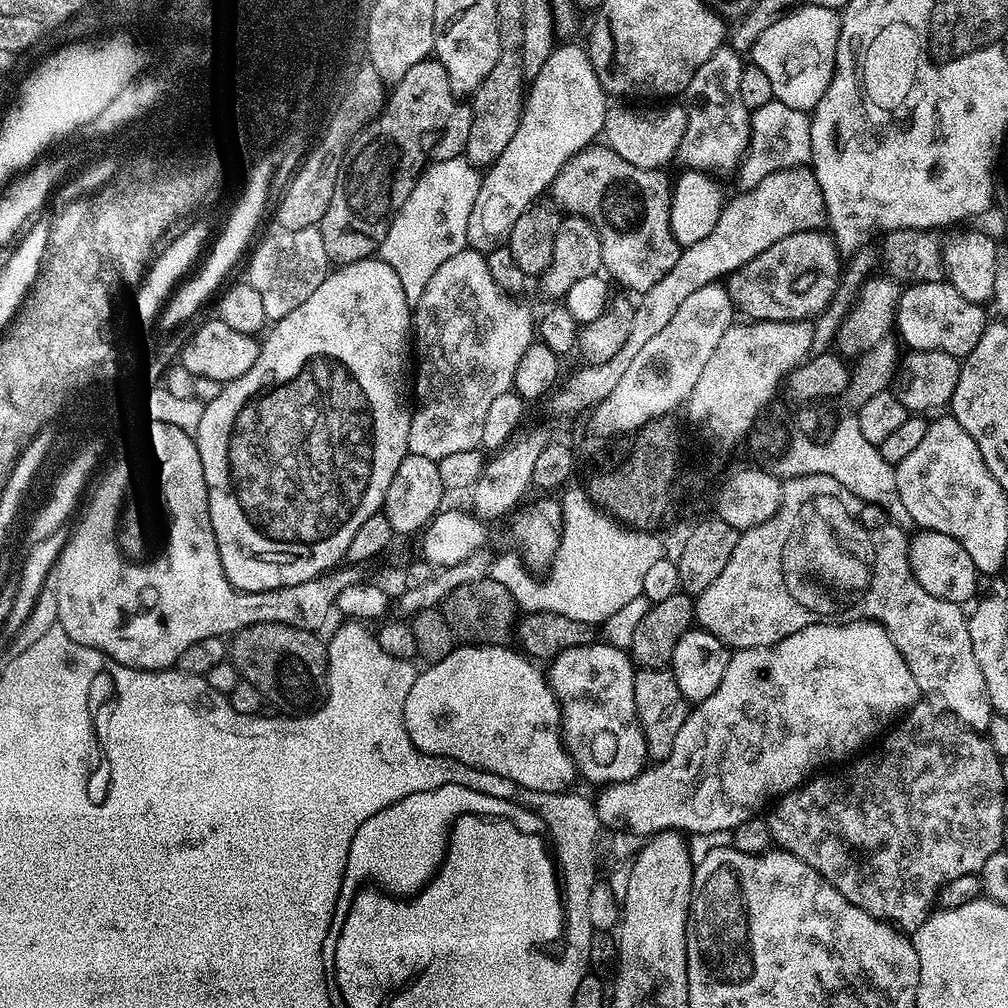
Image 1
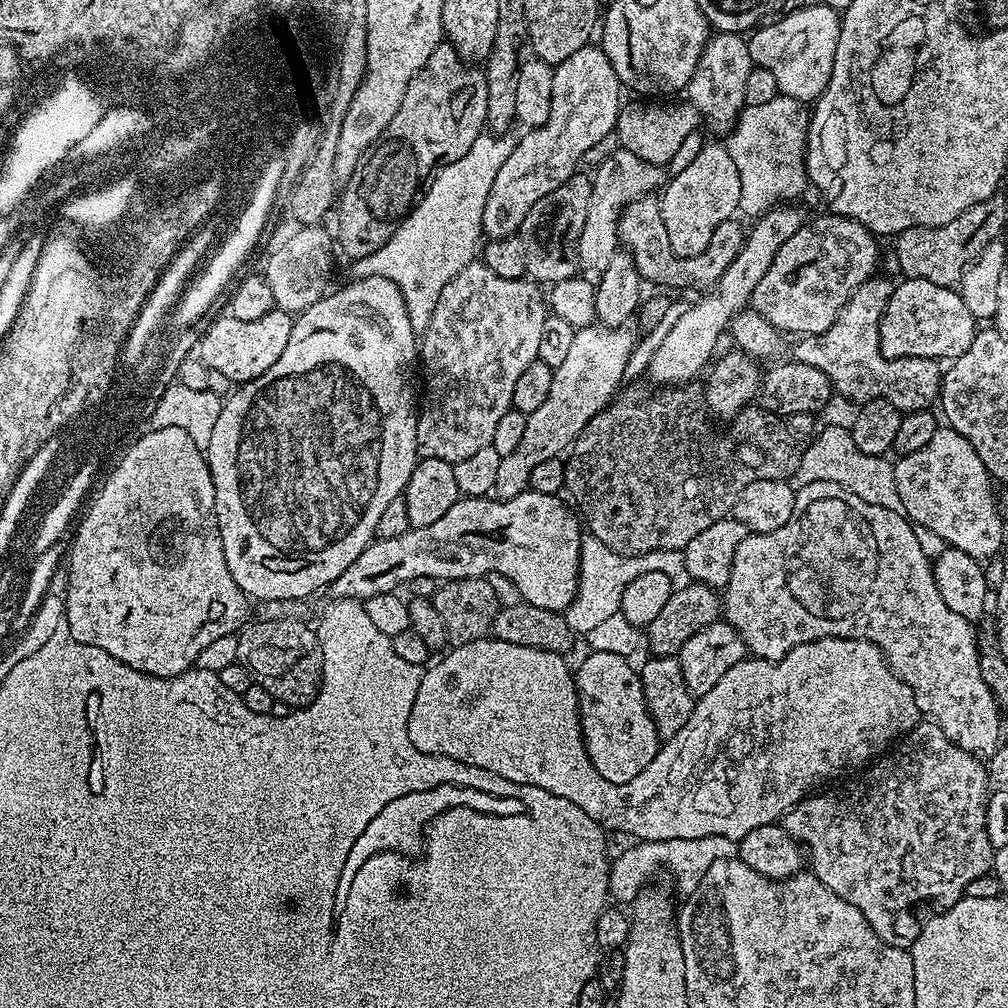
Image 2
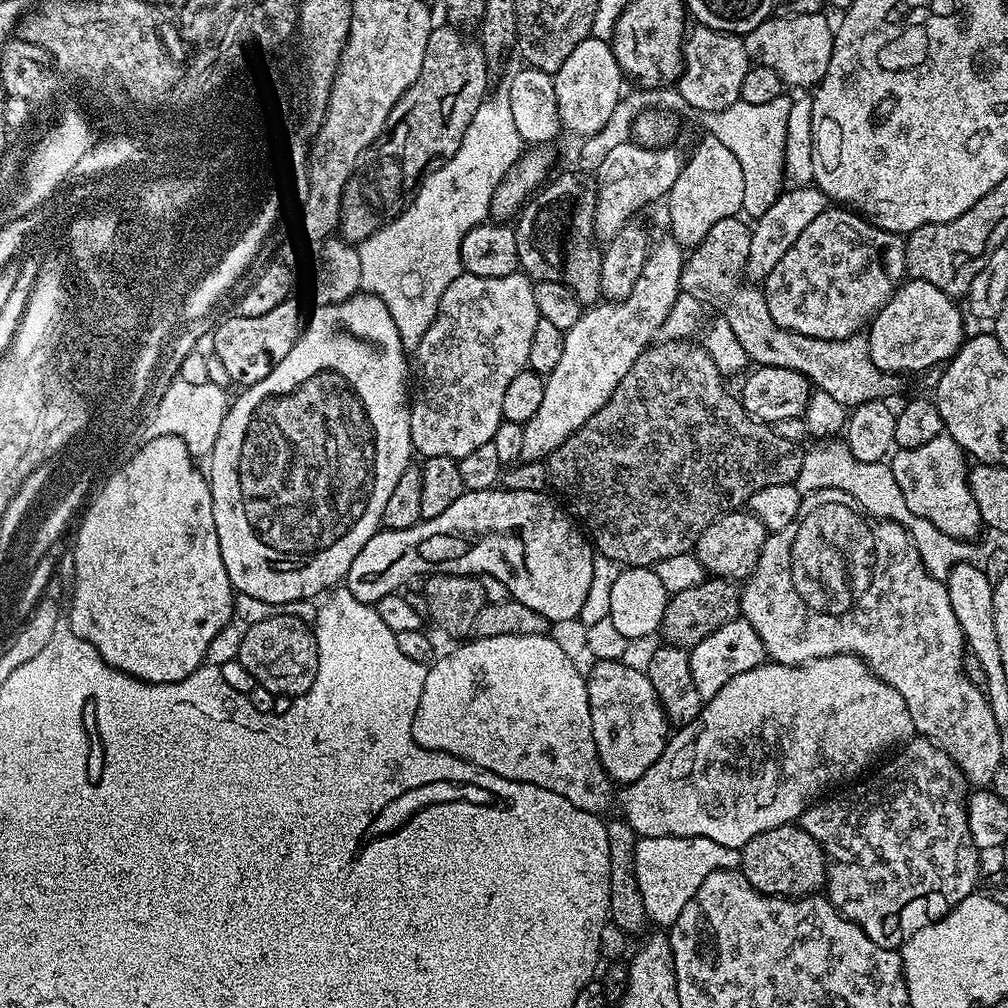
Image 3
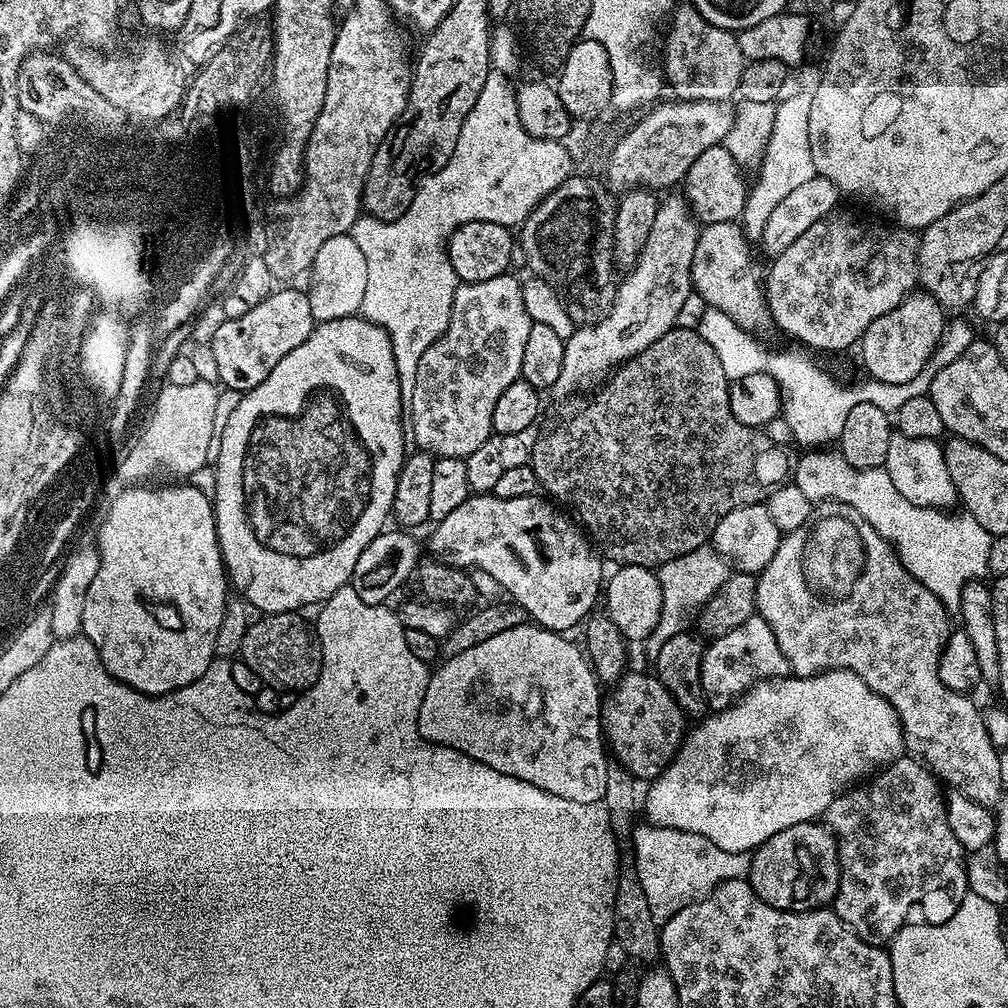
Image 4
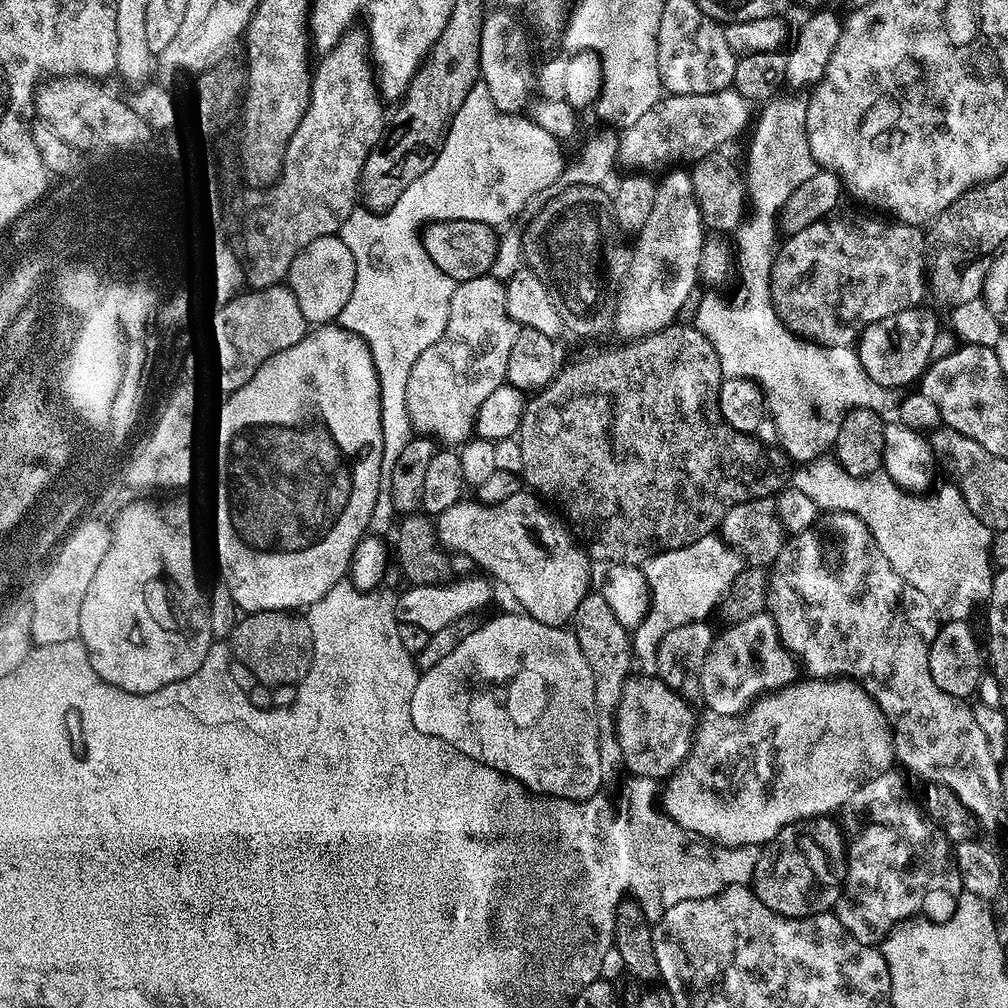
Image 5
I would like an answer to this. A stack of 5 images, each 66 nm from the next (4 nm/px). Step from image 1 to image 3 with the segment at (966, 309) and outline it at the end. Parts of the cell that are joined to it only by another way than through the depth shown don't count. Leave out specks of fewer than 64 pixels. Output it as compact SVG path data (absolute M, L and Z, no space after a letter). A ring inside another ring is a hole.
M905 279L867 325L866 337L874 366L883 372L923 374L951 360L966 339L965 313L956 304L959 303L953 297L930 282Z

